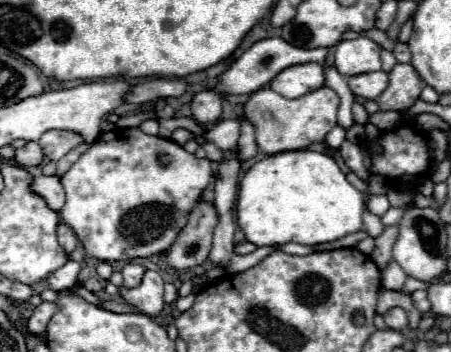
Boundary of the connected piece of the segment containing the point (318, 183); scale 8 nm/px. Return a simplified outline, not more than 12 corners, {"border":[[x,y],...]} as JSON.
{"border":[[284,151],[240,181],[262,245],[362,229],[364,195],[328,153]]}

